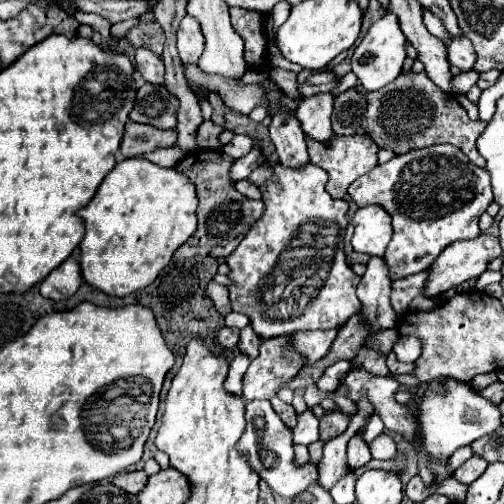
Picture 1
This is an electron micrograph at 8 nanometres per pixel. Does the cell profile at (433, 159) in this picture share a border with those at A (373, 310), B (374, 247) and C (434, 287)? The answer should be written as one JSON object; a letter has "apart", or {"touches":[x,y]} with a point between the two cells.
{"A":{"touches":[388,268]},"B":{"touches":[391,221]},"C":{"touches":[452,243]}}

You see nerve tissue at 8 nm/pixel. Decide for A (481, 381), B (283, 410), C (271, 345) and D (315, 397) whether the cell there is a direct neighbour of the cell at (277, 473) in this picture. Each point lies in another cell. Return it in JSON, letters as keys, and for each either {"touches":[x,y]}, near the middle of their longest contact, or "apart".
{"A":"apart","B":{"touches":[279,415]},"C":{"touches":[257,399]},"D":"apart"}

